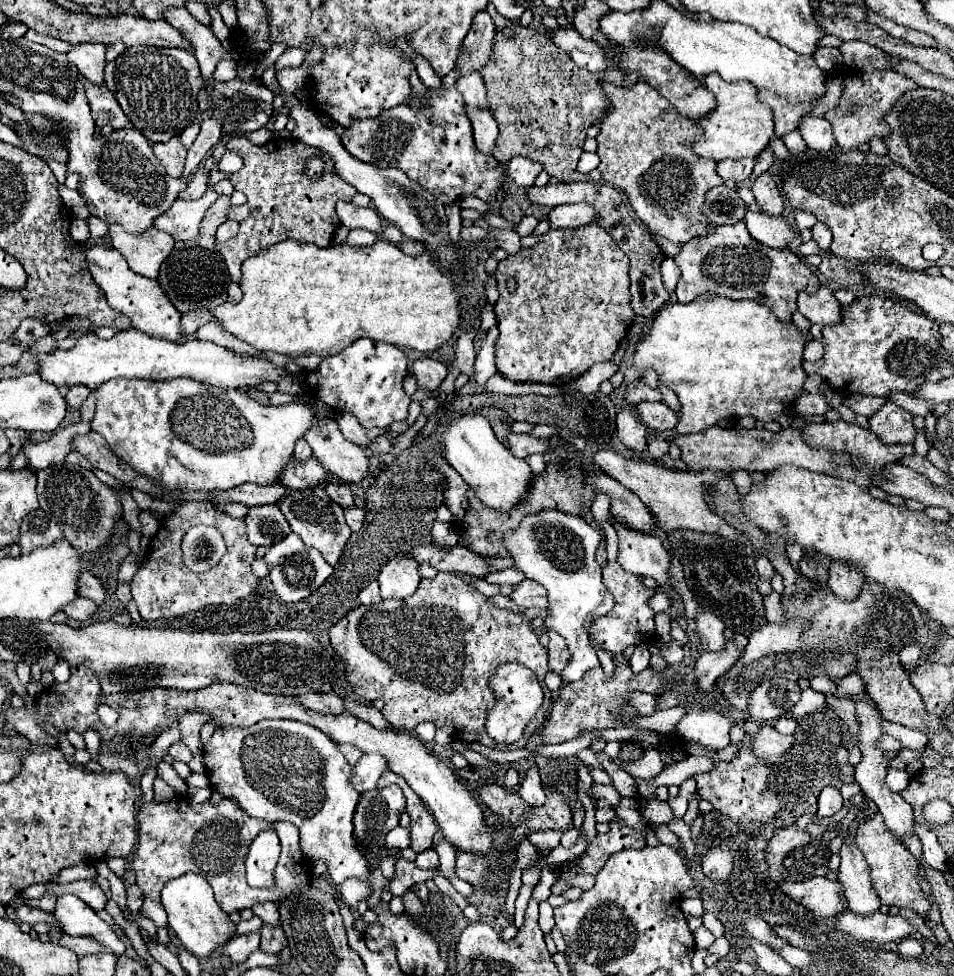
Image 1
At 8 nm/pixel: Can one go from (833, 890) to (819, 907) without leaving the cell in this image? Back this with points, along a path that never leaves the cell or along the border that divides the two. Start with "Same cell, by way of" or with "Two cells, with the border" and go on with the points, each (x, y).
Same cell, by way of (828, 900)

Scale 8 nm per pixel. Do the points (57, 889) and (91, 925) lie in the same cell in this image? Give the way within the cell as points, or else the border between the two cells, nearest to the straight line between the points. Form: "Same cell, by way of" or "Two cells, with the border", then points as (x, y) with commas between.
Two cells, with the border (58, 897), (67, 894), (75, 895), (77, 896), (77, 898), (83, 900), (85, 904), (88, 904), (97, 913)

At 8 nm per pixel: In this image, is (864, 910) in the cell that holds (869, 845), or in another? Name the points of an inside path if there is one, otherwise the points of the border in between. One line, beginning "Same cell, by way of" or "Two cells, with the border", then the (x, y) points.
Two cells, with the border (855, 841), (869, 865), (871, 884), (882, 904), (882, 908)

